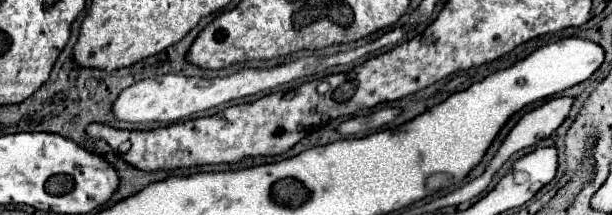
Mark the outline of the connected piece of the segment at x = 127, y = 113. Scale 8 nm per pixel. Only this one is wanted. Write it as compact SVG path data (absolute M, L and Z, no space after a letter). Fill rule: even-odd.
M393 28L389 32L385 32L381 38L359 46L355 50L347 50L347 52L337 52L333 56L325 56L325 58L317 58L317 56L303 56L297 60L289 60L285 64L273 66L273 68L243 68L231 76L217 76L217 78L201 78L201 76L181 76L181 74L161 74L161 76L153 76L153 78L145 78L129 88L125 88L119 98L113 104L113 114L117 120L125 120L125 122L179 122L195 112L203 112L209 108L215 108L219 104L249 96L249 94L257 94L263 90L273 90L281 84L287 84L295 78L303 78L303 76L311 76L317 72L323 72L325 68L337 66L337 64L349 64L361 56L365 56L367 52L375 52L383 46L395 46L399 40L405 38L403 28Z

